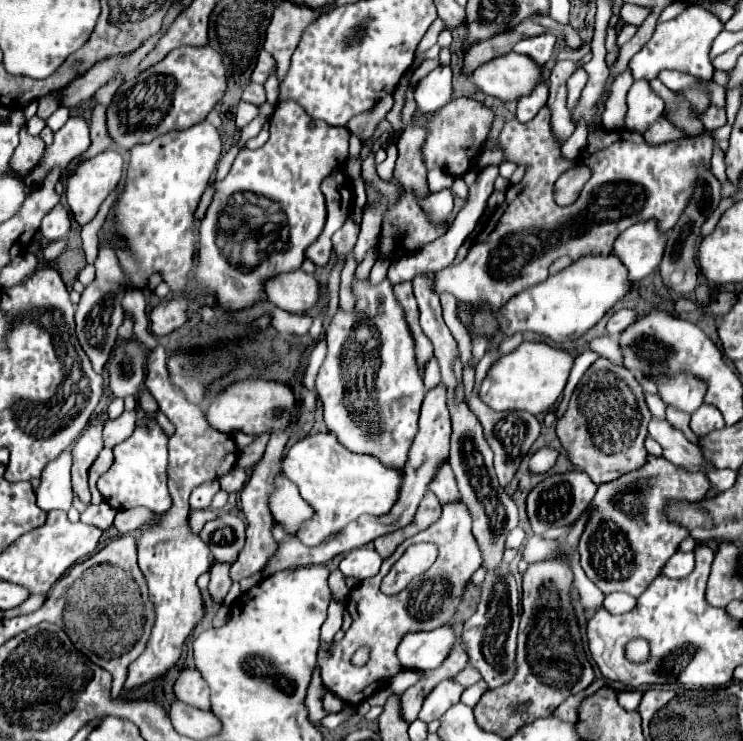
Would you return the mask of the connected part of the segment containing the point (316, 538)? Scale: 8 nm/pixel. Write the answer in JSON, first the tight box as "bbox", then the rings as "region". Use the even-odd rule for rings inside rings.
{"bbox":[282,434,404,546],"region":[[[312,434],[296,442],[282,462],[282,472],[298,484],[302,498],[314,508],[314,518],[298,534],[306,546],[320,546],[330,534],[338,534],[362,514],[388,514],[398,500],[404,474],[404,470],[394,470],[370,454],[346,450],[334,434]]]}

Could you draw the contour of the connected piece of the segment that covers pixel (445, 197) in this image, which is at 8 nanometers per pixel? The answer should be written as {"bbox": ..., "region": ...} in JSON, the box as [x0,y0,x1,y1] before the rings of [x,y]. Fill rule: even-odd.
{"bbox":[420,190,452,226],"region":[[[440,190],[440,192],[428,194],[420,202],[422,202],[422,208],[426,208],[426,214],[430,214],[430,220],[436,226],[442,226],[442,224],[448,222],[450,214],[452,214],[452,192],[450,190]]]}

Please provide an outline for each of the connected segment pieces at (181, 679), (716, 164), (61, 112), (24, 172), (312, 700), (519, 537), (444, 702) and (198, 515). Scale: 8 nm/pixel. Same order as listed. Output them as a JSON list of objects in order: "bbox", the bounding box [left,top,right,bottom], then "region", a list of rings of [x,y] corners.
[{"bbox":[174,668,210,710],"region":[[[184,668],[174,684],[174,694],[178,700],[190,706],[196,706],[200,710],[210,710],[210,692],[198,670]]]},{"bbox":[712,142,726,184],"region":[[[714,142],[714,158],[712,158],[712,174],[724,184],[726,182],[726,162],[724,162],[724,152],[716,146]]]},{"bbox":[46,106,70,130],"region":[[[60,106],[60,108],[46,120],[46,124],[48,124],[52,130],[60,130],[60,128],[66,124],[68,118],[70,118],[70,108]]]},{"bbox":[12,128,44,178],"region":[[[26,128],[20,130],[20,146],[16,148],[14,156],[12,156],[12,168],[22,176],[26,178],[30,174],[30,170],[36,166],[38,158],[42,156],[44,152],[44,142],[40,136],[30,136],[26,132]]]},{"bbox":[306,666,328,724],"region":[[[320,666],[314,668],[312,672],[312,680],[310,680],[310,688],[308,688],[308,696],[306,696],[306,708],[310,712],[310,720],[314,724],[320,724],[322,718],[328,716],[328,710],[324,708],[322,700],[324,700],[324,686],[322,686],[322,678],[320,678]]]},{"bbox":[505,527,525,549],"region":[[[519,527],[514,528],[514,530],[508,532],[508,536],[506,536],[505,548],[506,549],[519,548],[523,543],[524,538],[525,538],[524,531],[521,530]]]},{"bbox":[418,680,464,722],"region":[[[442,680],[426,698],[422,704],[422,710],[418,714],[418,718],[422,722],[432,722],[432,720],[440,720],[442,714],[454,706],[460,700],[460,694],[464,692],[464,688],[452,680]]]},{"bbox":[190,510,216,534],"region":[[[198,510],[198,512],[192,512],[192,516],[190,516],[190,530],[194,530],[194,534],[198,534],[204,528],[204,524],[208,520],[212,520],[214,516],[216,516],[214,510]]]}]

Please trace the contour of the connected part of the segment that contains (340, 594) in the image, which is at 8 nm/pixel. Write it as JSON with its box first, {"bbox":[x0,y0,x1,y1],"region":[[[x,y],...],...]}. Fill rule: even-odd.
{"bbox":[328,568,358,602],"region":[[[336,568],[334,572],[330,572],[328,584],[330,584],[332,596],[334,596],[336,600],[340,600],[340,602],[346,602],[350,588],[354,588],[354,586],[358,584],[358,580],[354,580],[354,578],[344,578],[344,574]],[[346,582],[348,582],[348,586],[346,586]]]}

